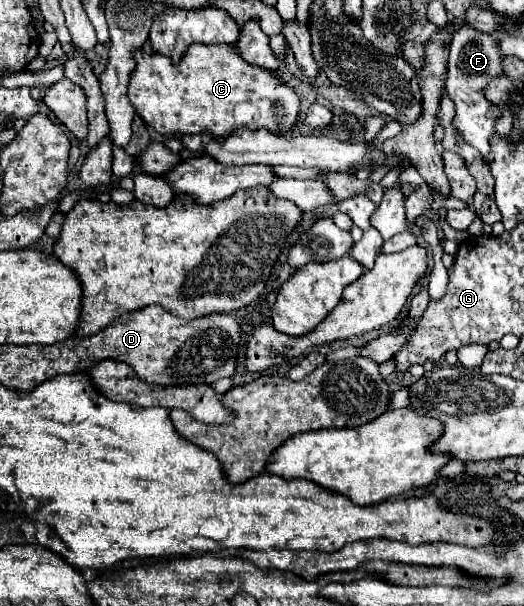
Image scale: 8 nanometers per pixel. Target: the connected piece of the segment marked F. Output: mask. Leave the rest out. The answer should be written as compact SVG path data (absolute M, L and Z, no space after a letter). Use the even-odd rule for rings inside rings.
M471 26L459 28L451 40L451 56L449 56L449 64L447 64L447 82L445 82L445 90L457 108L451 124L457 130L457 134L469 146L475 146L483 156L489 152L489 136L495 132L493 122L501 114L497 104L493 104L485 98L485 88L493 78L505 76L503 74L503 56L505 54L501 52L501 48L497 46L497 42L493 40L491 34L477 32Z

